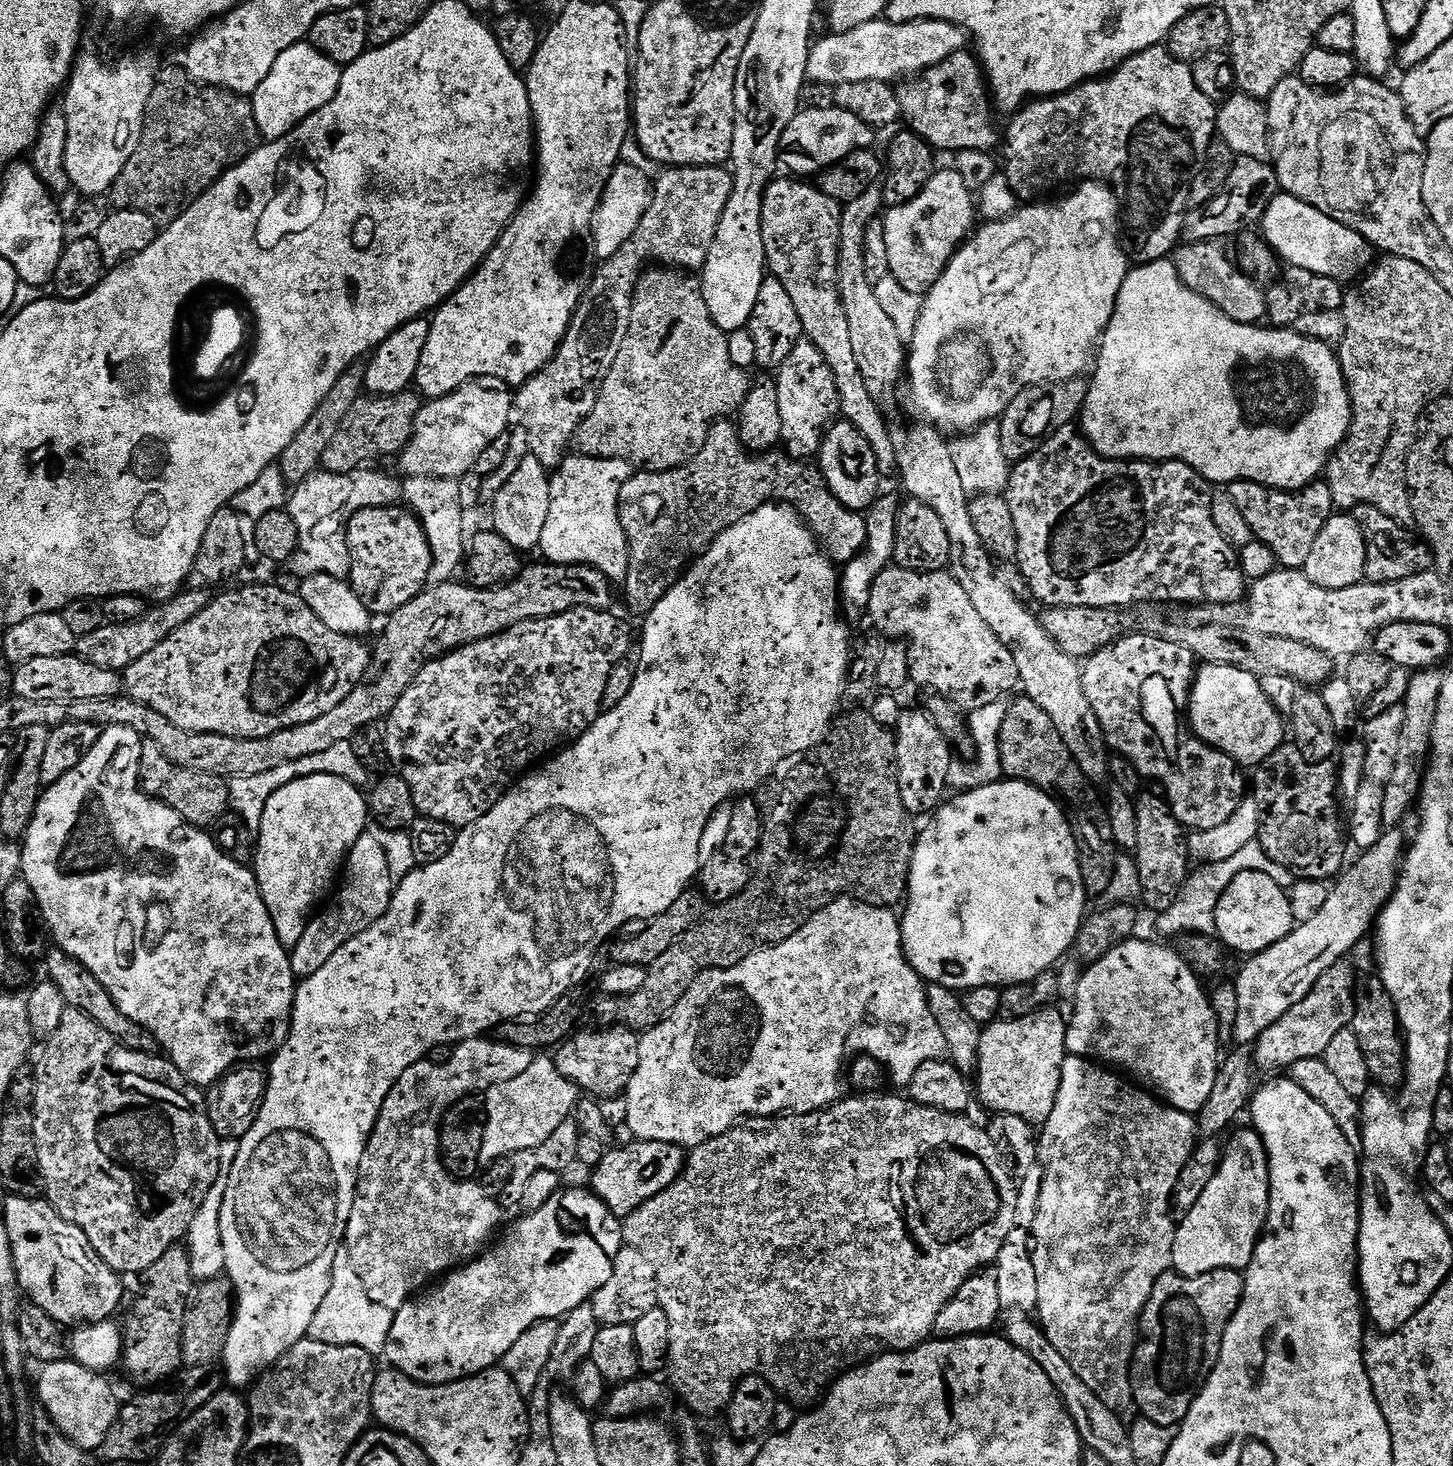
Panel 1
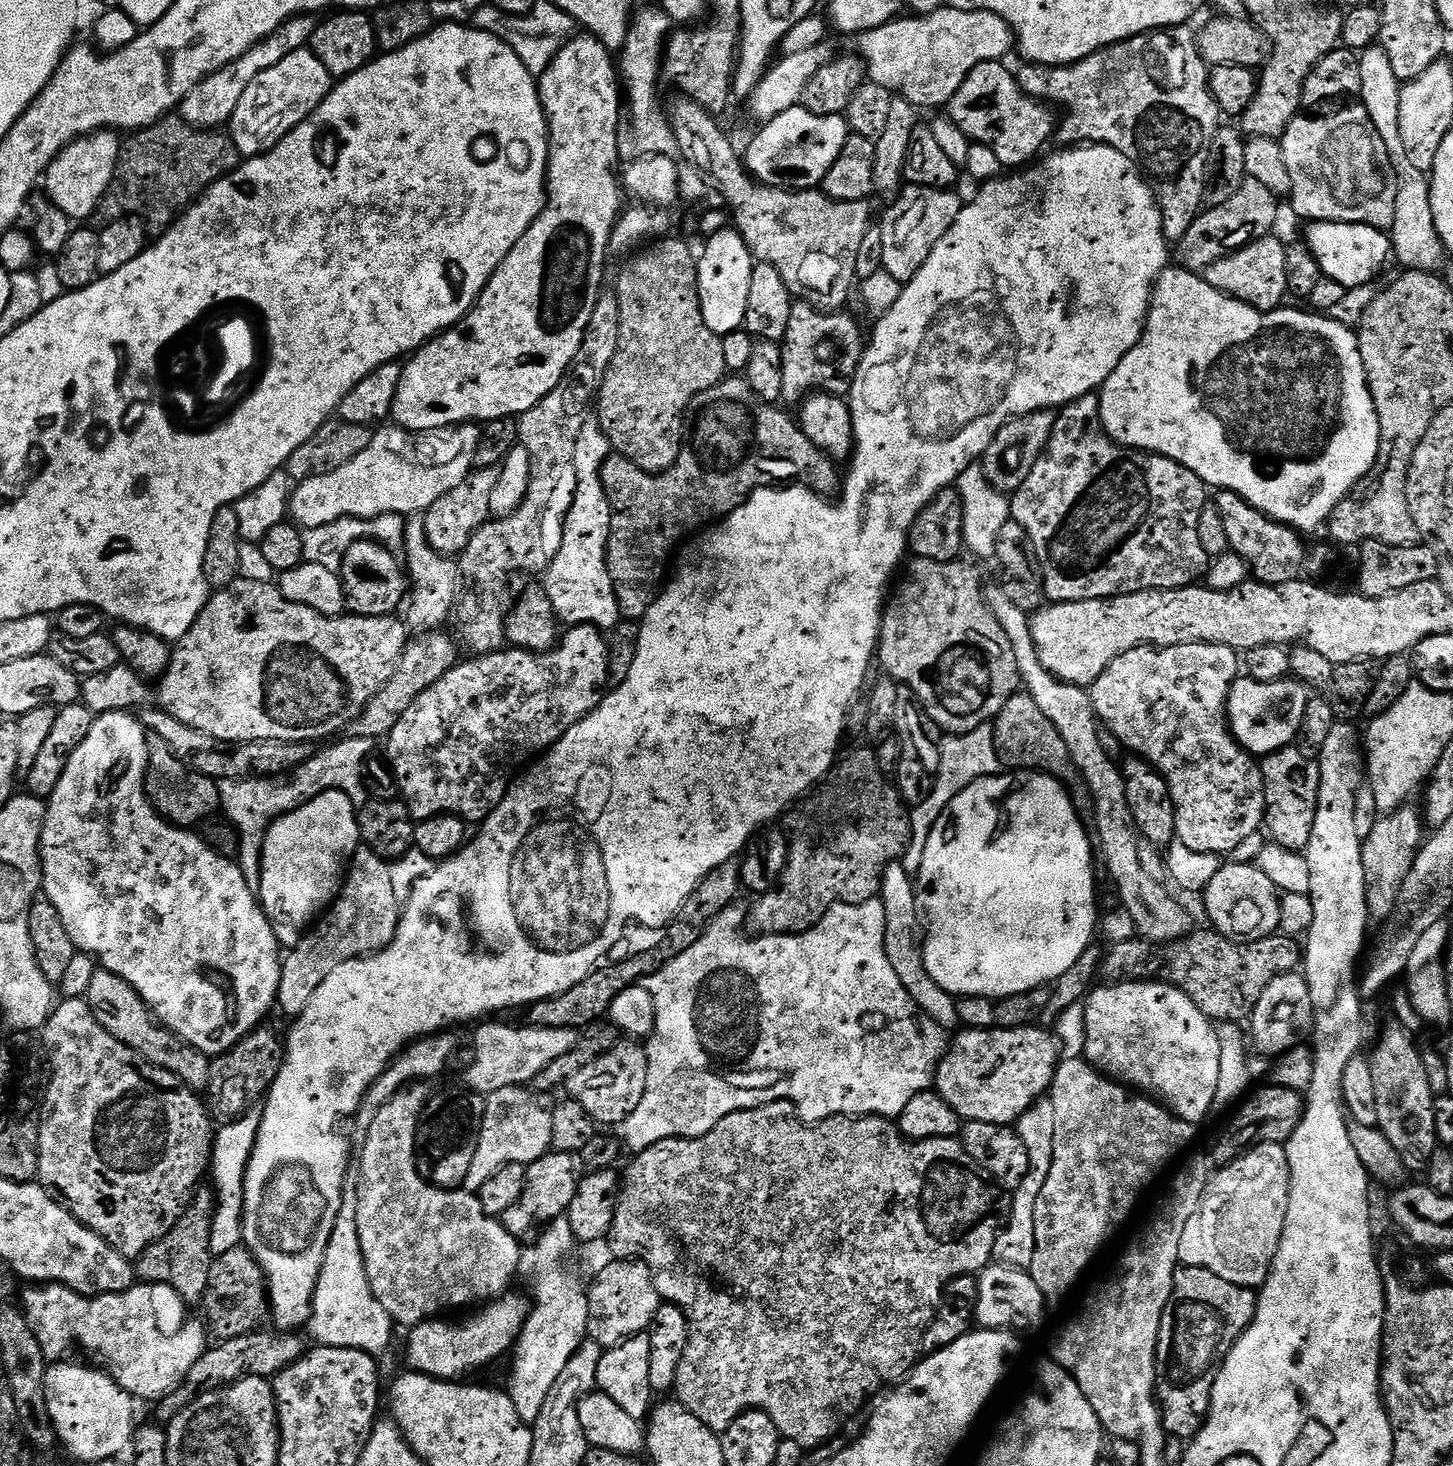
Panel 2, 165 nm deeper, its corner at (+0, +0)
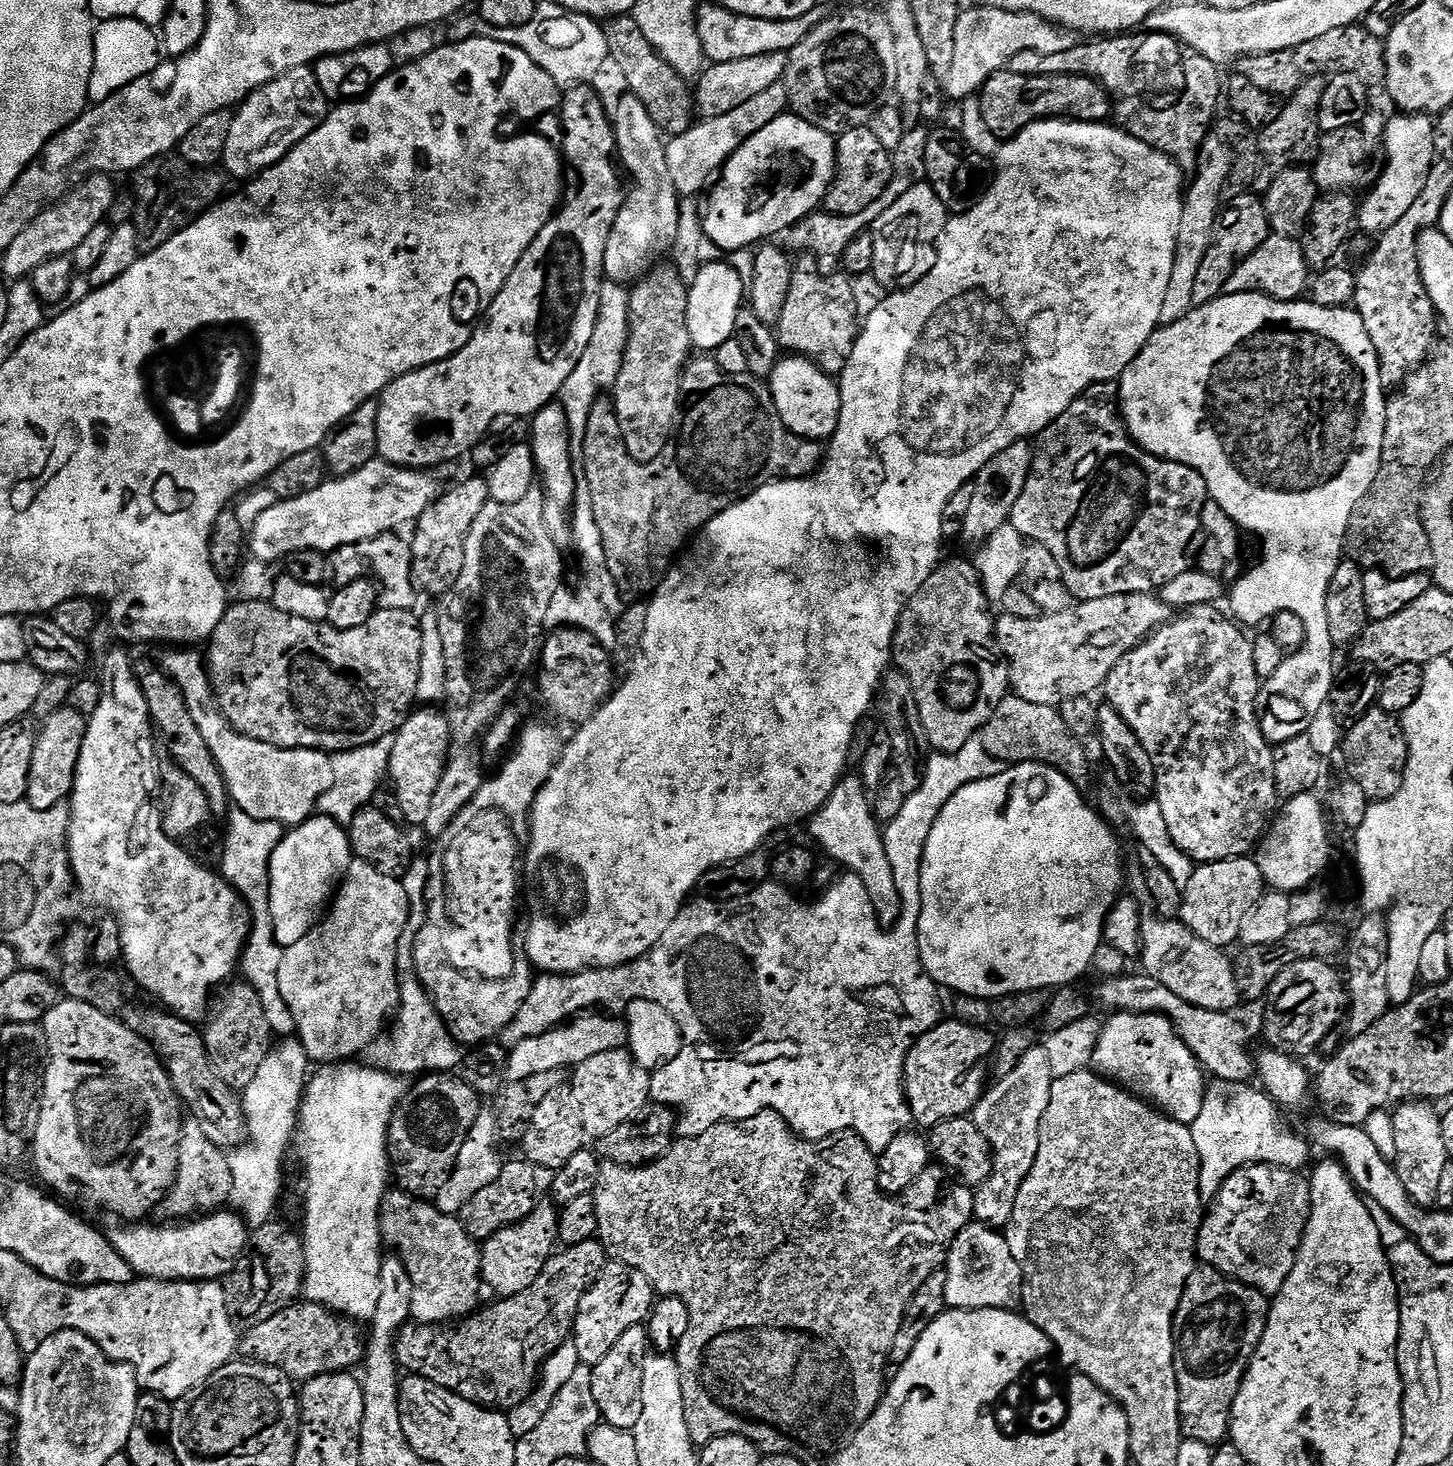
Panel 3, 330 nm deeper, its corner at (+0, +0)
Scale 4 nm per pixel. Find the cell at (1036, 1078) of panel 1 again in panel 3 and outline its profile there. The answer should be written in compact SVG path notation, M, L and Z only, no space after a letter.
M948 1018L920 1037L910 1050L904 1063L904 1095L908 1097L912 1119L921 1124L921 1129L930 1130L955 1116L967 1117L976 1107L989 1083L990 1061L998 1043L990 1033L988 1028L966 1026L958 1019Z

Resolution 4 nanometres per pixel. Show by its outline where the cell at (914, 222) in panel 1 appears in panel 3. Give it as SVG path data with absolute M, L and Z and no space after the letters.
M921 182L906 190L906 194L902 194L902 198L898 198L898 202L871 225L874 240L871 275L876 276L886 290L903 290L926 278L936 261L936 245L949 219L948 207L942 198L938 198L931 184Z

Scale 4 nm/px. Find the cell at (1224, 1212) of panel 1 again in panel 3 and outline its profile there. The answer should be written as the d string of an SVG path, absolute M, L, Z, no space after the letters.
M1249 1164L1245 1168L1230 1174L1225 1179L1224 1184L1217 1193L1215 1200L1207 1209L1206 1215L1203 1217L1200 1226L1200 1236L1196 1239L1196 1255L1209 1268L1216 1268L1226 1276L1232 1277L1233 1280L1240 1280L1244 1284L1250 1284L1254 1288L1260 1289L1265 1297L1274 1298L1282 1290L1282 1286L1286 1282L1286 1278L1290 1278L1290 1270L1294 1270L1294 1262L1296 1261L1296 1252L1300 1249L1300 1243L1304 1237L1304 1231L1308 1225L1308 1216L1312 1213L1312 1203L1310 1202L1310 1186L1308 1180L1299 1171L1292 1171L1288 1168L1276 1167L1270 1164Z

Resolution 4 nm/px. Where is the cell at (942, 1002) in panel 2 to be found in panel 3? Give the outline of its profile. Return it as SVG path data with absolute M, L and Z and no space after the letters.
M848 774L838 781L828 801L812 813L807 824L809 834L844 867L844 870L862 882L881 925L895 925L900 919L902 885L896 881L893 857L886 854L884 833L876 817L872 815L872 800L859 775Z

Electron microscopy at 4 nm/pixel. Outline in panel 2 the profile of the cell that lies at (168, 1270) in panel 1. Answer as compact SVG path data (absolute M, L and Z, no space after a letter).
M208 1186L201 1187L175 1226L162 1238L158 1238L158 1242L151 1244L141 1256L135 1257L137 1281L146 1284L165 1284L183 1297L185 1305L199 1305L210 1282L210 1270L214 1259L210 1250L213 1207L213 1189Z

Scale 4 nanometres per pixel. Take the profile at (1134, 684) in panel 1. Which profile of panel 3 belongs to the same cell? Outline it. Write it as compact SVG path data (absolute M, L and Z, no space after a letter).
M1203 604L1202 606L1191 609L1190 614L1181 615L1184 616L1181 620L1179 620L1179 618L1173 618L1169 620L1167 624L1157 628L1147 640L1141 642L1137 648L1127 652L1125 656L1119 660L1114 666L1114 670L1110 670L1108 681L1106 681L1102 689L1102 696L1105 696L1105 698L1108 699L1105 700L1107 707L1118 710L1118 714L1122 714L1122 718L1126 718L1126 722L1130 722L1130 730L1134 730L1134 734L1138 734L1138 742L1142 742L1142 746L1146 746L1146 754L1150 754L1150 762L1154 762L1154 774L1156 775L1154 799L1162 808L1162 816L1166 818L1166 825L1170 832L1170 838L1173 839L1174 846L1178 846L1178 849L1184 851L1197 865L1213 864L1214 862L1222 862L1223 860L1237 860L1239 856L1248 856L1249 853L1259 845L1264 833L1268 831L1268 825L1272 823L1278 812L1278 797L1276 795L1276 783L1274 782L1274 758L1272 757L1274 748L1262 734L1262 730L1260 729L1260 719L1256 713L1256 703L1258 702L1258 694L1260 693L1262 681L1258 678L1258 670L1254 670L1254 650L1252 649L1252 640L1250 639L1250 636L1247 636L1247 634L1244 633L1247 631L1245 631L1239 623L1233 622L1227 615L1224 617L1218 609L1219 607Z

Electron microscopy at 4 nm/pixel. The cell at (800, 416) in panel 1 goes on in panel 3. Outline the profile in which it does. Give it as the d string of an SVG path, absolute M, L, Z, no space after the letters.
M804 254L795 261L790 278L790 294L778 325L778 339L785 353L813 360L823 372L839 374L856 345L862 317L854 302L854 286L843 271L829 274L816 263L816 257Z

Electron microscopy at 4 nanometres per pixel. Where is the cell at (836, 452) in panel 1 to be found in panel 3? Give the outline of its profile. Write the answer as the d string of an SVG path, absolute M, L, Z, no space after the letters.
M788 354L774 366L770 387L774 406L791 432L817 442L831 440L838 430L842 398L839 383L829 373L823 372L813 360L805 356Z

